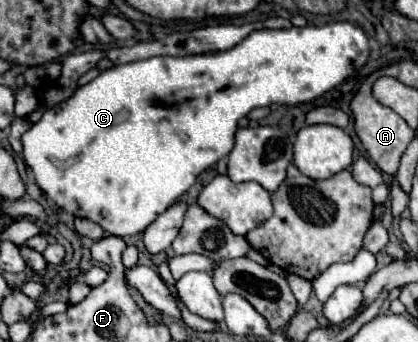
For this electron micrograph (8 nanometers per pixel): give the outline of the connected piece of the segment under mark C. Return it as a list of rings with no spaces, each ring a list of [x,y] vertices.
[[[329,22],[323,26],[303,26],[303,28],[289,28],[289,30],[255,30],[247,38],[243,38],[237,46],[225,50],[225,52],[211,52],[211,54],[195,54],[195,56],[153,56],[147,60],[137,60],[121,66],[113,66],[109,70],[103,70],[95,80],[91,80],[85,86],[79,86],[71,98],[65,102],[47,108],[39,122],[35,122],[23,136],[23,160],[27,168],[35,174],[37,186],[43,190],[47,200],[51,200],[59,210],[83,216],[93,222],[97,222],[105,232],[113,236],[133,236],[143,232],[159,214],[163,214],[183,192],[187,192],[197,176],[213,166],[217,160],[225,158],[235,140],[237,122],[247,116],[253,108],[269,106],[269,104],[305,104],[313,102],[321,94],[329,92],[331,88],[345,82],[353,72],[357,72],[369,58],[369,38],[363,28],[351,24],[351,22]]]

